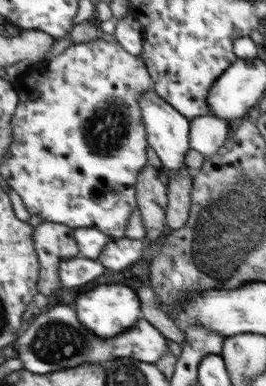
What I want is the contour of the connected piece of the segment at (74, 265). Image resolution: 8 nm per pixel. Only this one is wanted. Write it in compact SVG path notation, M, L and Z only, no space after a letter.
M77 256L60 263L60 279L64 281L65 287L75 288L99 278L105 274L105 269L105 265L97 259Z

